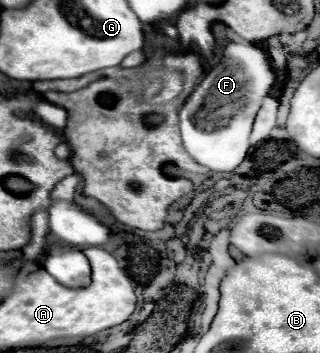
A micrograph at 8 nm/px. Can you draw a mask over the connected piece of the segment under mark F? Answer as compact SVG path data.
M236 42L228 44L224 52L226 54L222 56L222 60L204 76L204 80L196 86L196 90L190 94L184 108L180 110L180 132L182 132L182 142L184 142L186 152L198 164L210 168L212 172L232 172L246 158L246 154L250 150L248 136L252 130L252 122L262 104L262 98L268 96L268 92L276 80L266 52L262 52L254 46L236 44Z

